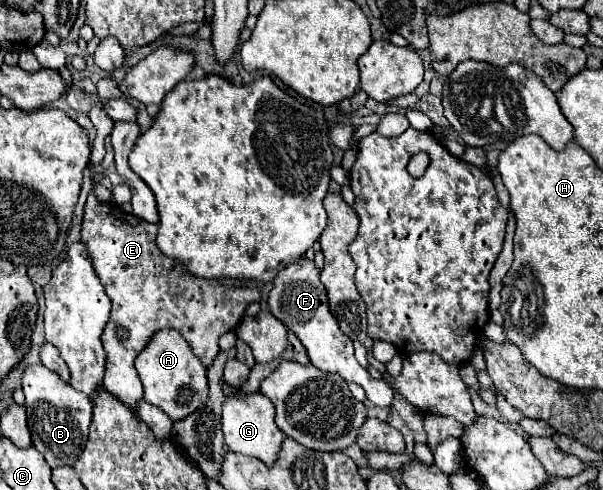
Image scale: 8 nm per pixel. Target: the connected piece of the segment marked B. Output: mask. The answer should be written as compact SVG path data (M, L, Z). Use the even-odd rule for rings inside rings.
M32 364L24 370L22 390L26 394L24 406L28 412L32 446L46 458L46 462L52 468L74 466L76 458L80 458L80 452L88 440L94 410L92 400L76 392L70 384L66 384L56 372L48 370L44 364Z

